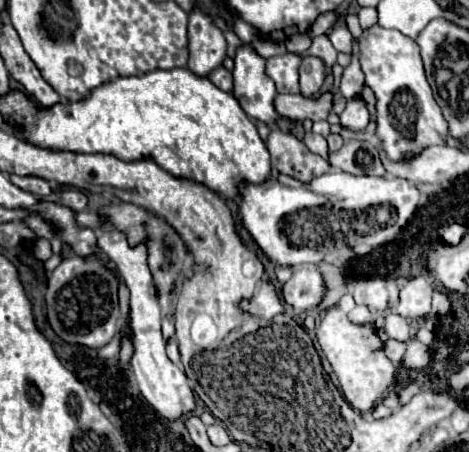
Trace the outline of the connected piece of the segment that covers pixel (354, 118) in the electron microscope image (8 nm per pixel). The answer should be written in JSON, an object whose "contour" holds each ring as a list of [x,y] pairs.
{"contour":[[[347,101],[345,111],[339,117],[339,123],[349,131],[365,131],[369,125],[369,111],[363,101]]]}

